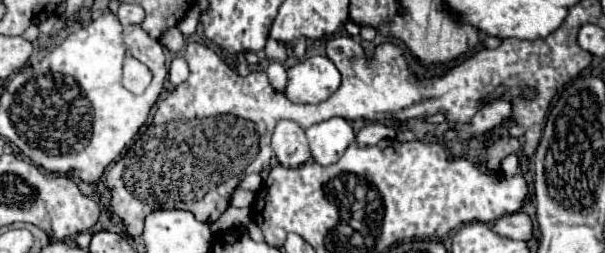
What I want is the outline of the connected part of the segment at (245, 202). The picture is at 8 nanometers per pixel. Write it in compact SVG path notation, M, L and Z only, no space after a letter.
M236 188L236 192L232 194L232 206L244 206L244 208L248 208L250 204L252 204L252 200L254 200L254 192L250 192L250 190L240 190L240 188Z

